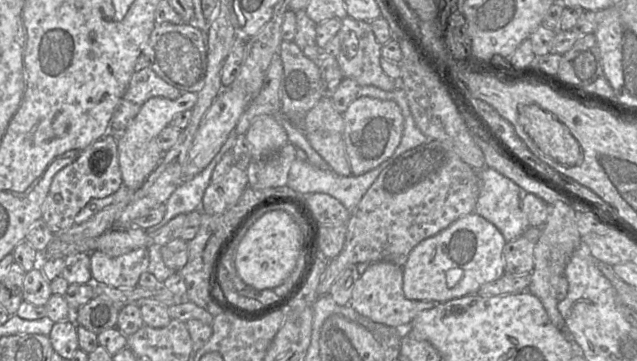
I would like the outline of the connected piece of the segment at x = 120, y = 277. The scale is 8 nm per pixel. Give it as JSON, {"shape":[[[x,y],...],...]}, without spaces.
{"shape":[[[138,248],[118,257],[101,251],[90,253],[90,268],[93,283],[103,283],[115,288],[138,286],[140,275],[148,271],[149,252]]]}

